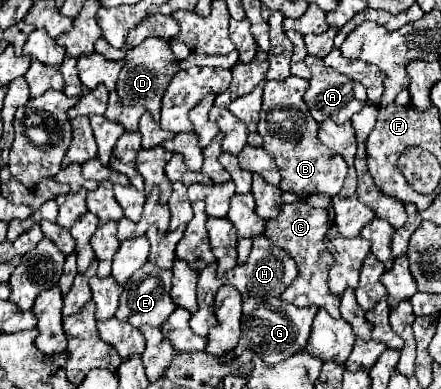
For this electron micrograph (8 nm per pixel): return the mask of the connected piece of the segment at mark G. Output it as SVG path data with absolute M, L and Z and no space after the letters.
M244 298L242 332L240 332L240 342L234 348L234 356L240 356L244 350L252 350L270 366L294 356L294 352L306 348L310 338L310 324L316 312L318 308L298 308L294 304L286 304L280 298L268 298L268 300Z

